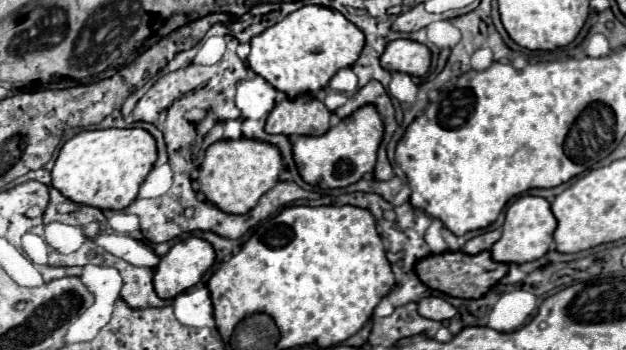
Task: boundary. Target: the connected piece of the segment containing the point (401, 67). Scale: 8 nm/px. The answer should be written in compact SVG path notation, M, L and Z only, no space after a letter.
M411 39L389 41L383 51L381 67L387 71L403 71L413 77L423 77L431 65L431 51Z

